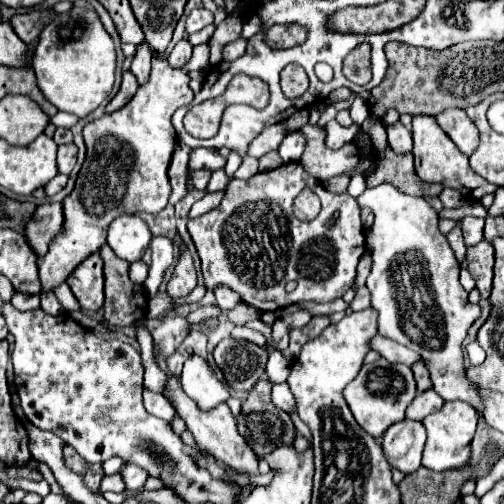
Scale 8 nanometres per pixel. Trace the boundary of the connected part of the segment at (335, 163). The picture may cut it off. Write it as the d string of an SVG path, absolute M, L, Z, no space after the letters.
M306 124L302 132L306 134L306 148L300 158L300 164L308 174L318 180L348 174L362 160L362 150L354 142L348 142L338 150L330 150L326 146L326 130L320 126Z

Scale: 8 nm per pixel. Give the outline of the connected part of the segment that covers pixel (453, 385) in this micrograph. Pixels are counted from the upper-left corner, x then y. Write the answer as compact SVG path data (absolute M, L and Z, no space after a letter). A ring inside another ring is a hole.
M388 182L366 188L356 200L376 216L372 234L368 236L372 270L366 286L372 296L372 306L378 310L378 334L418 352L428 364L434 390L444 400L468 400L480 414L482 404L476 384L466 378L462 364L462 340L478 320L480 306L468 302L468 292L458 282L460 266L446 236L438 230L436 210L424 198L408 196ZM420 256L424 258L422 272Z

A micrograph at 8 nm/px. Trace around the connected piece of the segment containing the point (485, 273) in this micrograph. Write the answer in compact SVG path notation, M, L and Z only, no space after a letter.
M482 240L480 244L476 244L468 250L466 258L470 260L468 270L476 280L476 288L480 290L482 298L488 298L490 290L492 290L492 268L494 268L494 248L492 248L492 244Z

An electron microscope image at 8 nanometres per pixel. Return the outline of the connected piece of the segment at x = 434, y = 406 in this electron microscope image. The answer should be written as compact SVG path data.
M426 390L426 392L420 392L412 404L408 406L406 410L406 418L410 420L422 420L426 418L428 414L434 414L436 410L440 410L444 404L444 400L434 392L434 390Z

